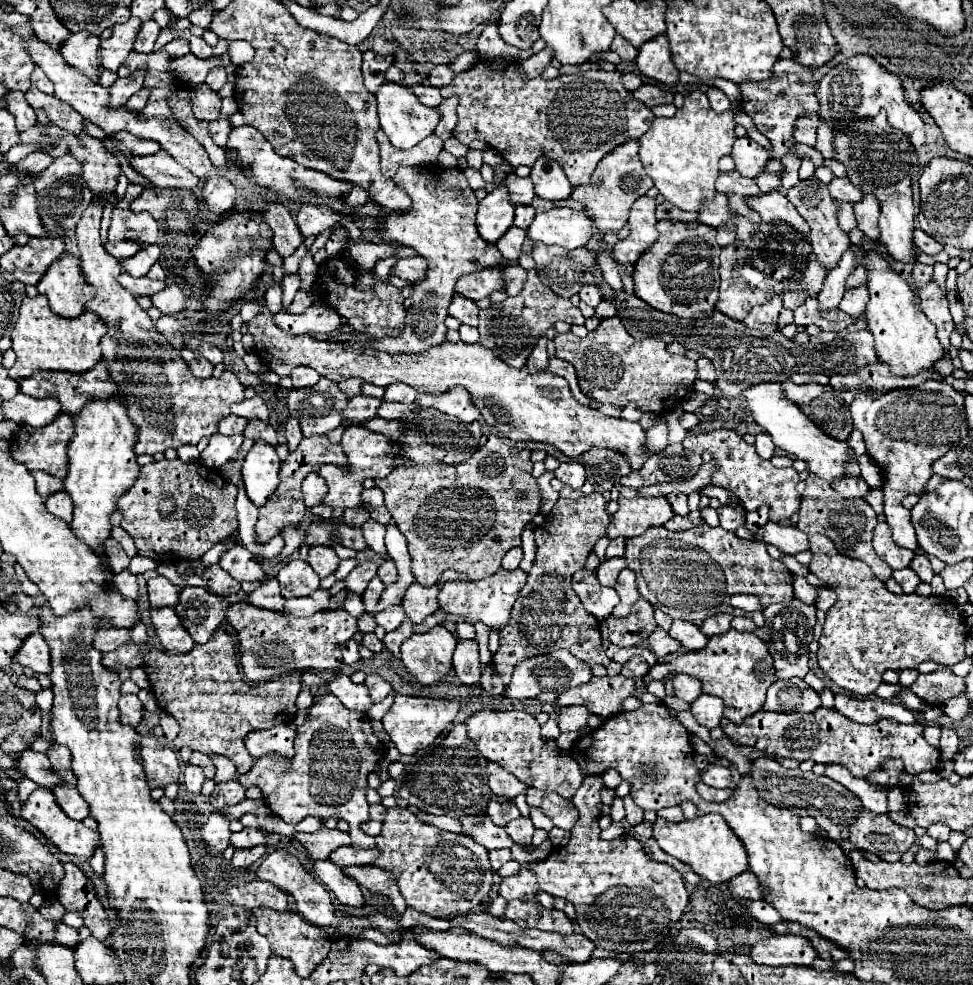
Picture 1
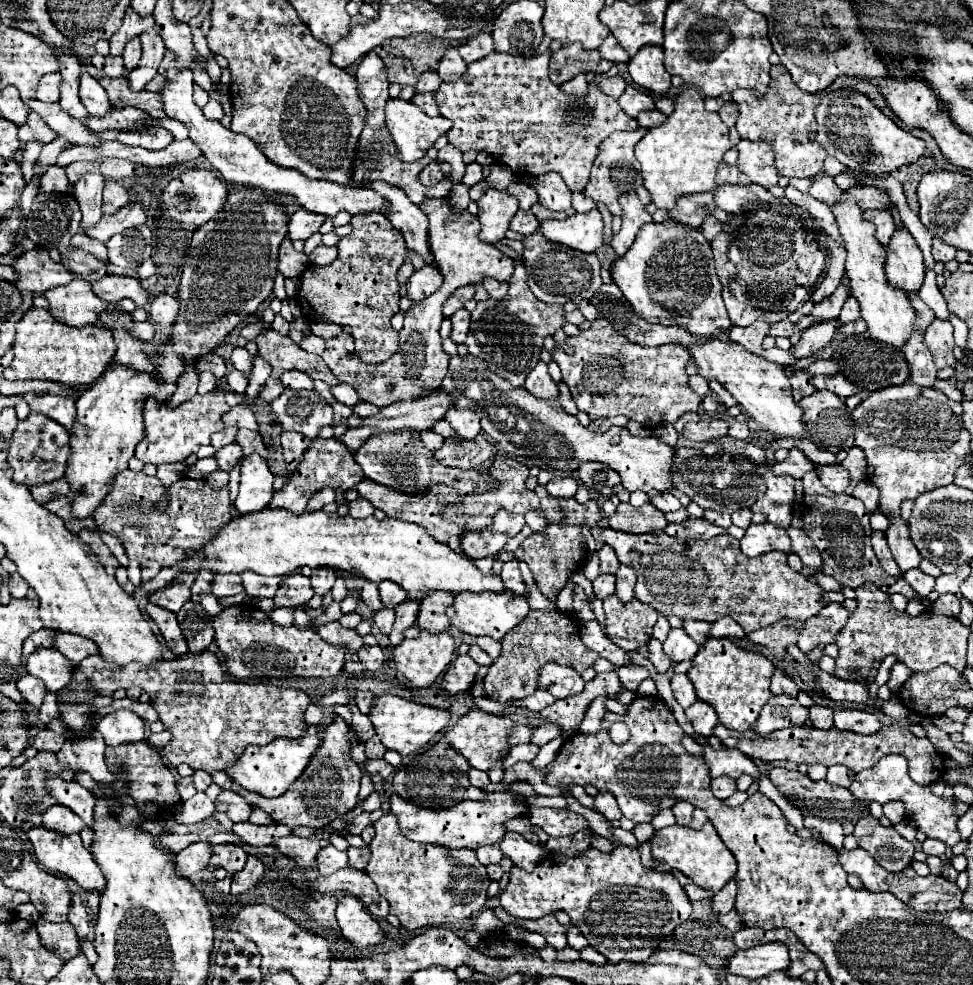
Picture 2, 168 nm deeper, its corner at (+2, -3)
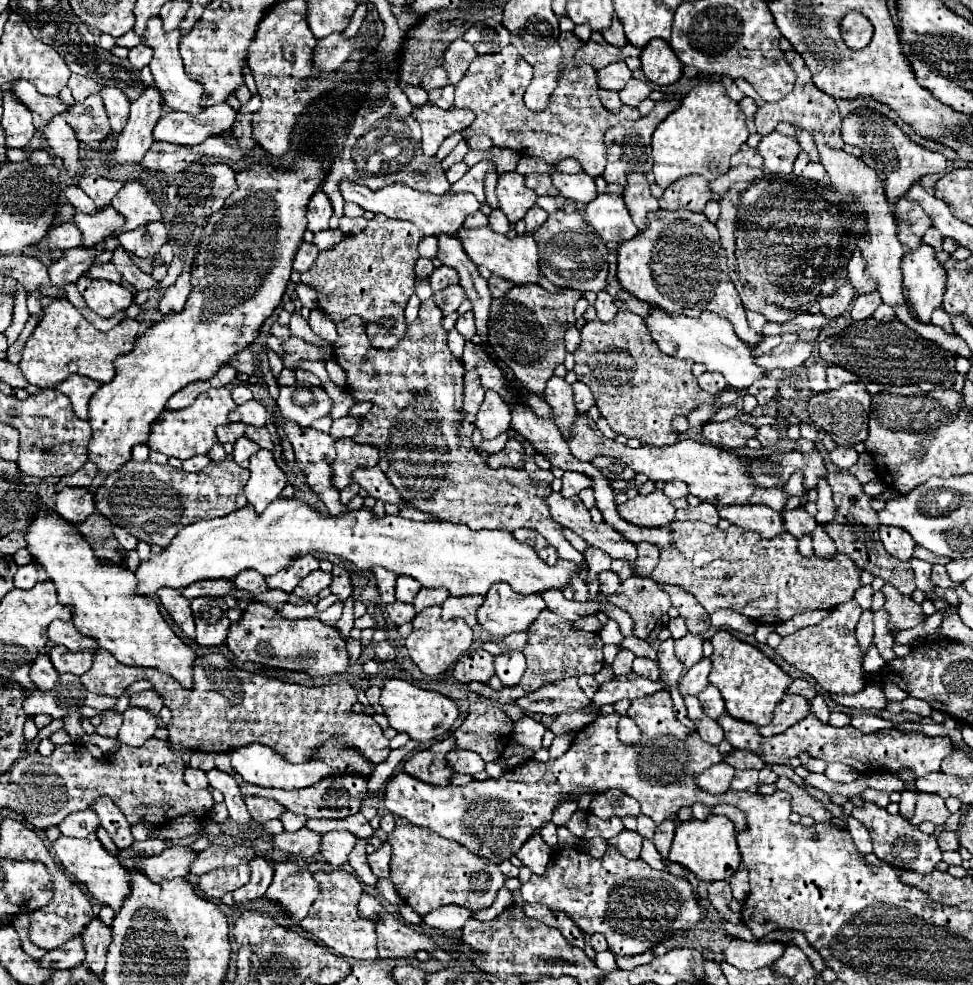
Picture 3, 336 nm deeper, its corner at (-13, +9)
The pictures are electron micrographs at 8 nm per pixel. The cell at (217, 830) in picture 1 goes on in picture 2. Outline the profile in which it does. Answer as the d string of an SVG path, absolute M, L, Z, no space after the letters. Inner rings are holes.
M208 839L188 845L176 855L176 865L180 869L180 875L182 877L196 875L200 869L208 867L210 857L212 857L212 843Z

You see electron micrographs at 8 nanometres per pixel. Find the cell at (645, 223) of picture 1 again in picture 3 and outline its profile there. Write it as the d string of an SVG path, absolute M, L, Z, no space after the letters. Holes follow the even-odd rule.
M635 171L627 173L627 187L625 187L623 199L629 207L633 223L637 225L639 231L643 231L647 227L647 213L659 209L659 203L651 195L649 183L643 173L635 173Z

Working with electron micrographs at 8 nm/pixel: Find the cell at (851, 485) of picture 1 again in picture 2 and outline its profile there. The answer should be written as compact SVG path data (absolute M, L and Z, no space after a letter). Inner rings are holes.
M818 465L816 473L820 481L834 493L844 493L850 485L850 475L842 465Z

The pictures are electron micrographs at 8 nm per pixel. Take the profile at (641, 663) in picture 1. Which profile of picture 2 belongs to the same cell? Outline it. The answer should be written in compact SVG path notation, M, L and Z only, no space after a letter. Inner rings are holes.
M626 665L626 667L618 667L618 675L626 689L636 691L640 681L644 681L648 677L648 669L640 667L640 665Z

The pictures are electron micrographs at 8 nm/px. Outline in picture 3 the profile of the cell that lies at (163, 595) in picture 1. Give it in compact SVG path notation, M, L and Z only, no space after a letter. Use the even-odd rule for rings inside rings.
M217 579L217 581L197 581L197 583L189 585L187 589L183 589L181 593L183 593L187 599L195 599L195 597L201 597L201 595L219 595L219 597L225 597L225 595L229 595L231 591L235 591L233 581Z

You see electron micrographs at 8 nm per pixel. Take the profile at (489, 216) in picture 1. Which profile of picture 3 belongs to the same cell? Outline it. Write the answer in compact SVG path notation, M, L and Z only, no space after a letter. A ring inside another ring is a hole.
M505 173L497 179L497 199L501 203L501 211L507 215L509 223L517 223L525 217L531 205L535 205L535 191L525 187L525 177L519 173Z

